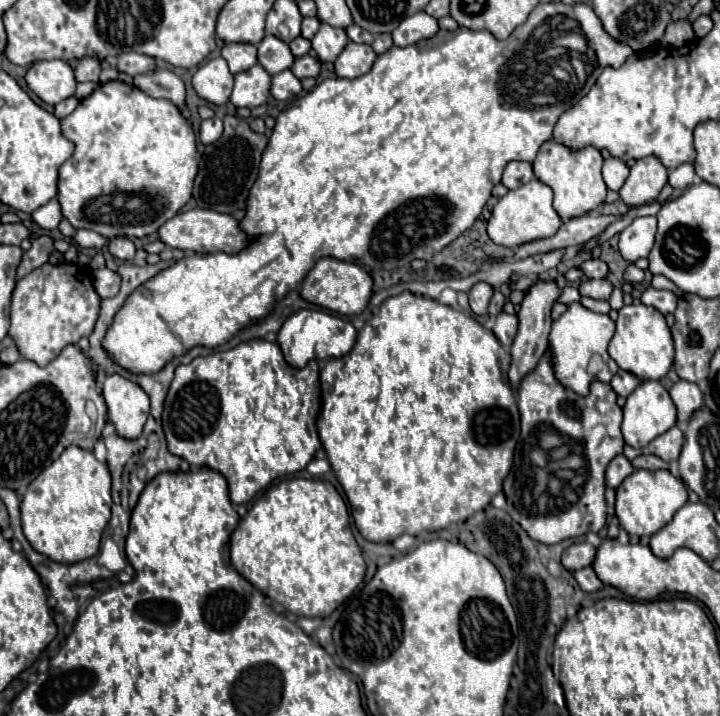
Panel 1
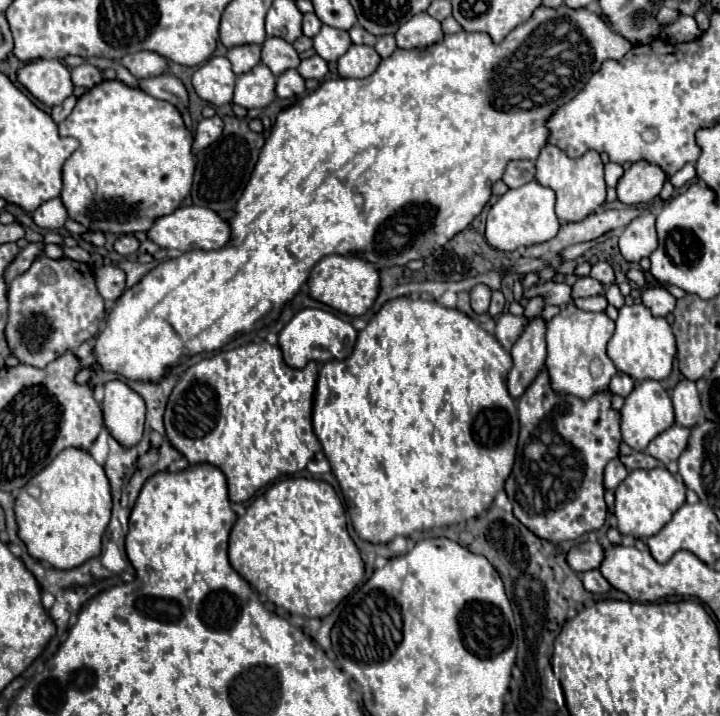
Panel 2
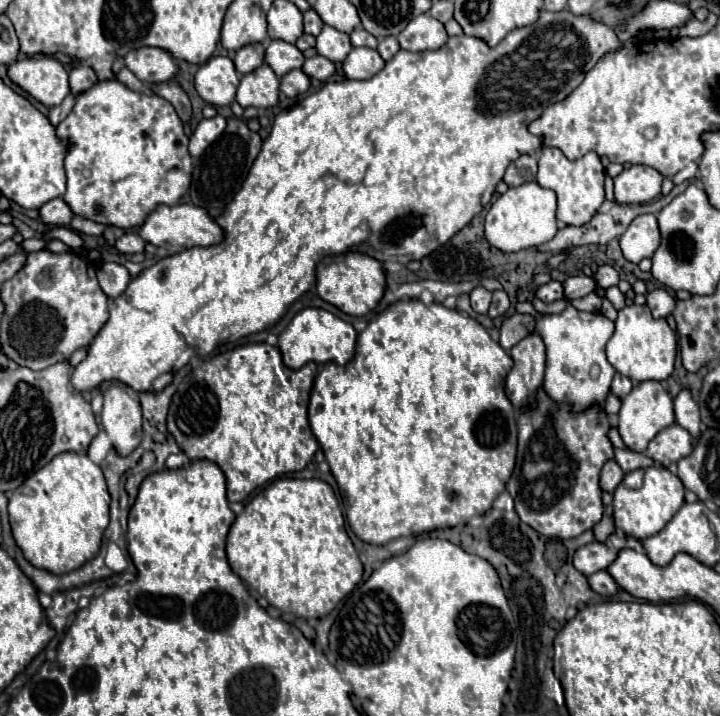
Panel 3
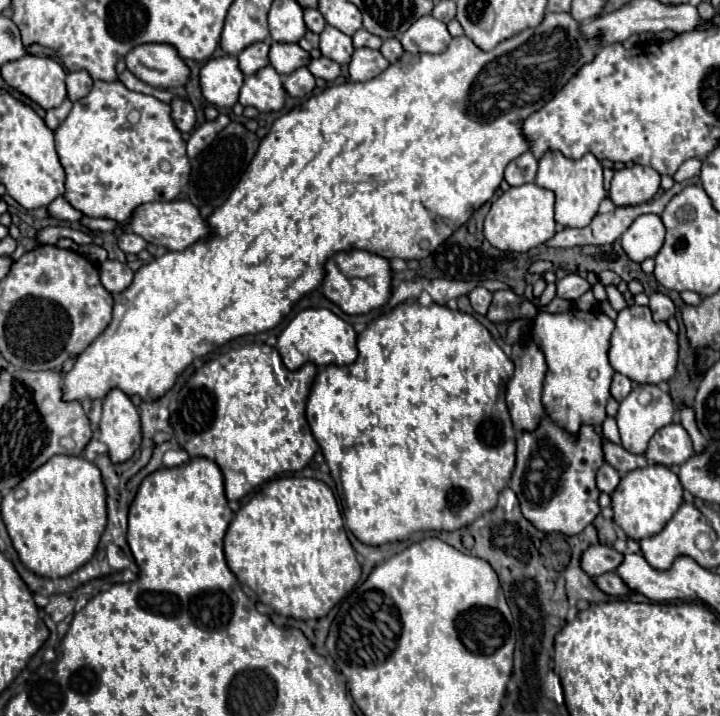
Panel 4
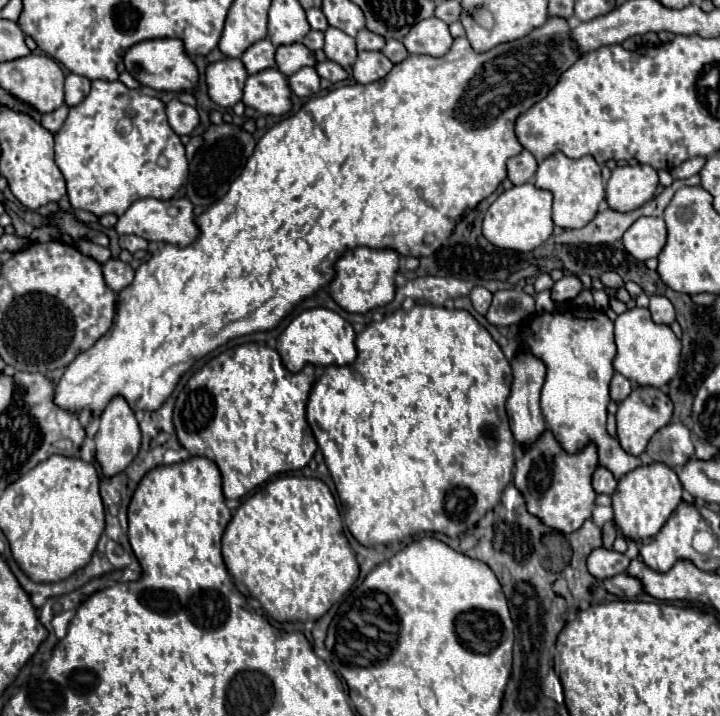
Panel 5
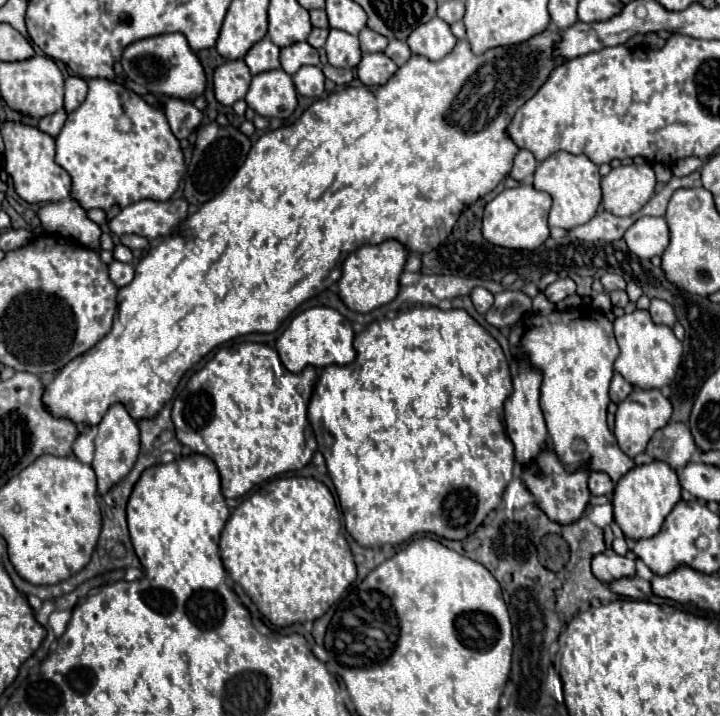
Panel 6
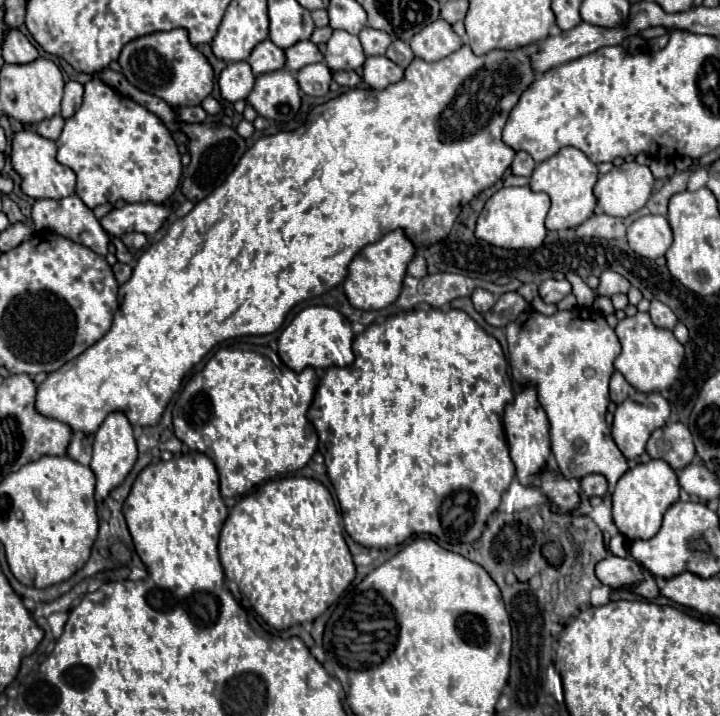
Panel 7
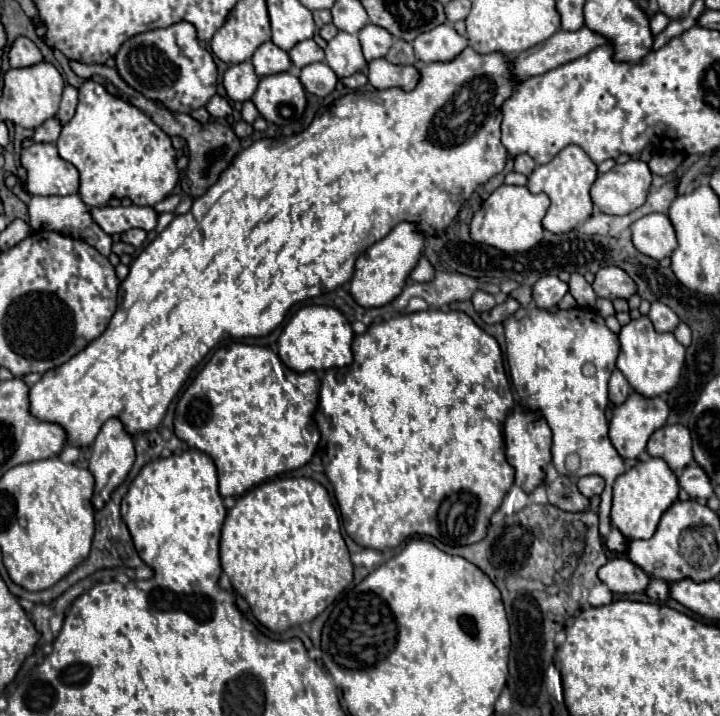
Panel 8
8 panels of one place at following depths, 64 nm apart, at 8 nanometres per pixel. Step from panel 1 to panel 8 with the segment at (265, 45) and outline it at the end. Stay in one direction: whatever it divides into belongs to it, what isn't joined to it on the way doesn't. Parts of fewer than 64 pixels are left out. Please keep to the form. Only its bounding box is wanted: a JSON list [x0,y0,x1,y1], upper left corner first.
[288,38,324,68]

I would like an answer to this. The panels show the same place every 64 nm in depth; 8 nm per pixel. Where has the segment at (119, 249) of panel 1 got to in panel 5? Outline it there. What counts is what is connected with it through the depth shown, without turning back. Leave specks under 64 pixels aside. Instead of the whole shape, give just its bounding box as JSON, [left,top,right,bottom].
[120,236,148,252]

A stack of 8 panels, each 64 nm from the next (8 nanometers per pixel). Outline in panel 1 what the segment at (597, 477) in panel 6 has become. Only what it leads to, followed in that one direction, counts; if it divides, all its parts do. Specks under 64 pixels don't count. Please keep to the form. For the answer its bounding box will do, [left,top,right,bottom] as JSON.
[606,454,634,488]

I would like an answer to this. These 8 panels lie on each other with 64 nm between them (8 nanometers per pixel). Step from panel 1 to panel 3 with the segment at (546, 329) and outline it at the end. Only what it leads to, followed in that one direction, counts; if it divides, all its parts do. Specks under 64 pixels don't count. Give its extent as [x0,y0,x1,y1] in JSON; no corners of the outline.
[506,334,546,408]

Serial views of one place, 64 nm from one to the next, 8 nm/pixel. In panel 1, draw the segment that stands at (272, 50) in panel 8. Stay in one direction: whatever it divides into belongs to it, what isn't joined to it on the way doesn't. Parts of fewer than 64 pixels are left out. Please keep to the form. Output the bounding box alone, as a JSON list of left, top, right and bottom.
[222,42,258,74]

